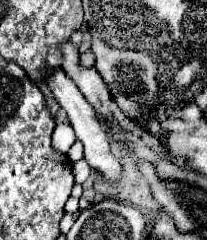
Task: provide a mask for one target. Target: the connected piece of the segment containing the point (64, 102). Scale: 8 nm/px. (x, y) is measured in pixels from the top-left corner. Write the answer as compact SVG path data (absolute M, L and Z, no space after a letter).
M62 67L52 69L52 73L46 77L46 83L48 83L50 91L54 93L54 97L58 99L60 107L66 111L66 115L68 115L74 131L76 131L78 141L82 141L82 145L84 145L84 159L90 163L90 167L96 167L96 169L98 169L100 173L104 173L108 179L116 179L116 177L120 175L120 163L116 161L116 157L114 157L112 151L110 151L110 137L108 137L108 133L102 129L102 125L98 123L92 105L84 99L84 95L82 95L80 89L74 85L74 81L72 81L70 77L66 77L66 73L64 73Z

